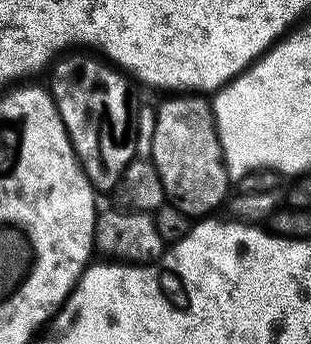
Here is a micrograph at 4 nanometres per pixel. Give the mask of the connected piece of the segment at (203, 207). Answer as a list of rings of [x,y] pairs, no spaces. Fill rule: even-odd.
[[[166,95],[154,113],[154,126],[150,129],[149,160],[163,184],[165,196],[189,219],[209,217],[222,205],[232,185],[232,179],[226,170],[226,160],[222,154],[222,144],[218,138],[218,128],[214,122],[213,104],[202,95]]]

